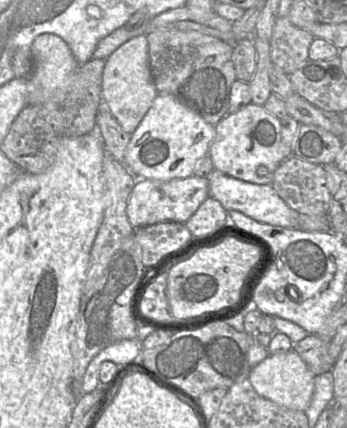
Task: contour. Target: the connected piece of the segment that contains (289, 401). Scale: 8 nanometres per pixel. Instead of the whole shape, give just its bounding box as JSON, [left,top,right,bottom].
[248,348,315,412]

